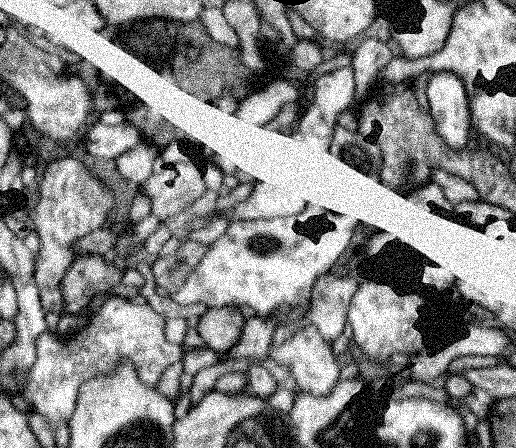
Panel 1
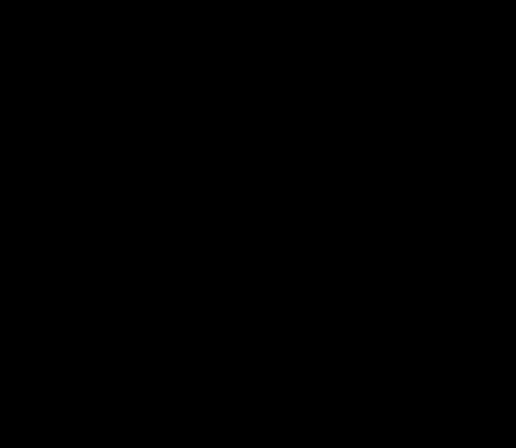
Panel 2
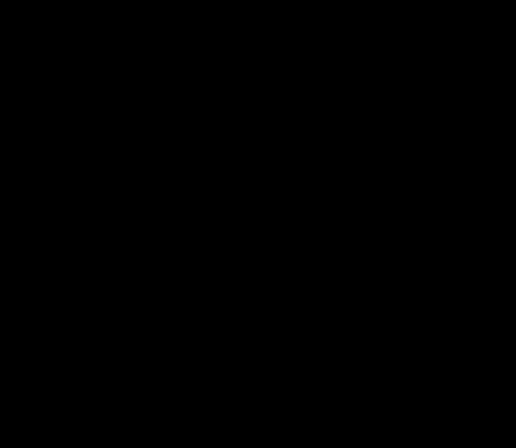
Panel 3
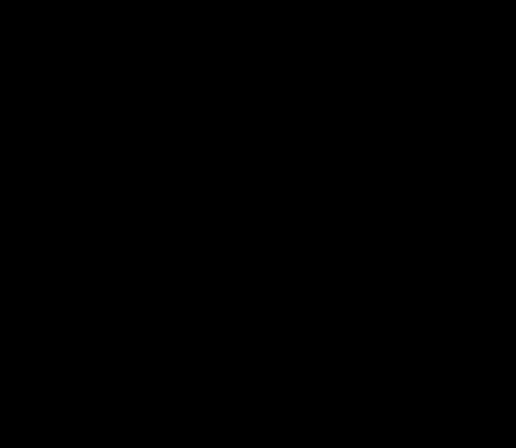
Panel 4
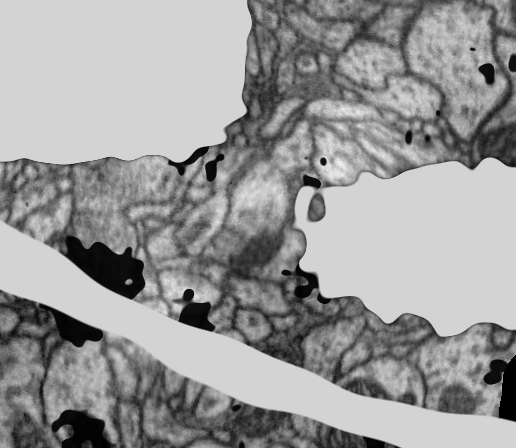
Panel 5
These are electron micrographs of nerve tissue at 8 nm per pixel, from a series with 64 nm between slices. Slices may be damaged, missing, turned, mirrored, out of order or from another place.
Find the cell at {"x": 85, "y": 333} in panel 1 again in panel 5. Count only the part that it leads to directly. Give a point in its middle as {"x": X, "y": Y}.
{"x": 126, "y": 378}

